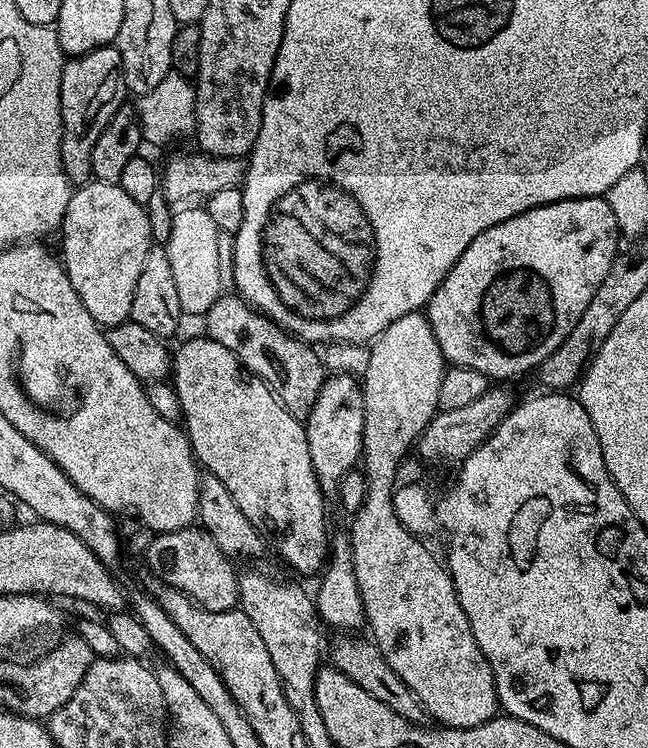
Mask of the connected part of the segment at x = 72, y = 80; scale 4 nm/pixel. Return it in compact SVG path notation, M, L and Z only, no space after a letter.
M114 46L90 50L81 56L73 56L67 61L62 70L60 83L60 121L62 122L62 138L60 139L60 165L73 185L87 184L93 179L92 159L94 146L102 130L114 118L114 114L125 103L126 89L124 86L124 71L120 65L120 51Z

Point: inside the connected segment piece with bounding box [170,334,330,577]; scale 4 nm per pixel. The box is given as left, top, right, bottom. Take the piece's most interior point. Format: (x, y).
(237, 427)

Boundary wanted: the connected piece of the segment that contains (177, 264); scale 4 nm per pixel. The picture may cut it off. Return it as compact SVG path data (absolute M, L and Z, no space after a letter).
M184 206L180 212L175 211L172 217L170 238L165 248L167 257L170 261L170 270L173 271L174 282L177 283L178 300L181 311L185 315L200 316L205 315L210 306L214 304L217 298L222 294L220 288L220 278L222 270L220 268L220 233L215 226L213 219L210 218L205 207L188 208L192 206Z

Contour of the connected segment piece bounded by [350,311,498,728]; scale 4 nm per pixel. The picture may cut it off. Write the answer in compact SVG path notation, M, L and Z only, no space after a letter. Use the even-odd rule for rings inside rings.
M423 311L411 312L402 318L398 318L394 322L390 322L390 326L386 326L386 330L382 335L376 337L370 344L371 352L369 354L369 365L362 375L362 391L364 394L364 451L362 453L362 471L368 477L368 489L366 490L366 498L362 502L362 506L351 517L352 532L350 531L350 539L352 541L352 561L354 562L354 578L358 578L358 590L362 598L362 606L364 607L364 619L366 621L367 631L370 633L371 639L374 641L380 653L386 658L386 662L394 670L394 674L398 674L398 678L402 678L402 682L406 682L406 686L410 686L410 690L414 690L416 697L422 702L425 713L429 717L432 716L437 725L446 728L469 728L470 726L482 726L482 722L491 720L498 712L498 701L496 698L496 683L494 682L494 674L490 662L486 658L486 654L482 654L482 650L478 646L478 642L474 638L474 634L470 630L470 622L466 618L466 614L462 610L462 606L458 602L458 594L456 587L452 581L452 575L449 574L447 567L443 563L436 561L436 556L420 541L421 537L409 530L398 518L398 514L394 508L392 501L394 495L394 483L392 479L396 476L396 467L400 464L400 459L408 452L408 447L415 445L418 438L424 433L424 427L430 423L433 416L436 415L440 403L438 402L438 390L442 386L442 378L446 361L442 350L438 346L438 338L434 338L434 330L430 326L427 315Z

